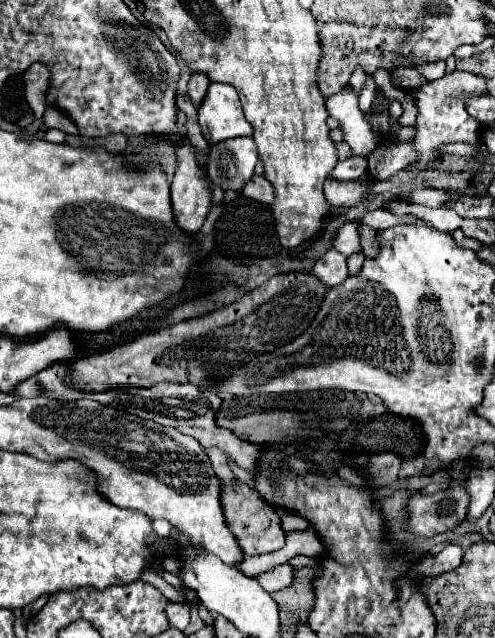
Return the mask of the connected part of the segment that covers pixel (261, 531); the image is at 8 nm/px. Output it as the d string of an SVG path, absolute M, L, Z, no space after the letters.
M221 484L221 508L225 508L225 522L237 544L241 546L243 554L259 556L269 554L285 546L285 532L281 528L281 516L273 506L269 506L257 490L247 484Z

